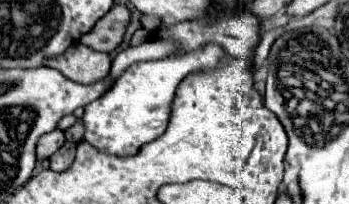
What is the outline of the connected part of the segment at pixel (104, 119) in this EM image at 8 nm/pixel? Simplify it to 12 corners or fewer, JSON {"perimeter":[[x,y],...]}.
{"perimeter":[[209,44],[131,64],[85,106],[83,140],[117,156],[165,132],[177,84]]}

